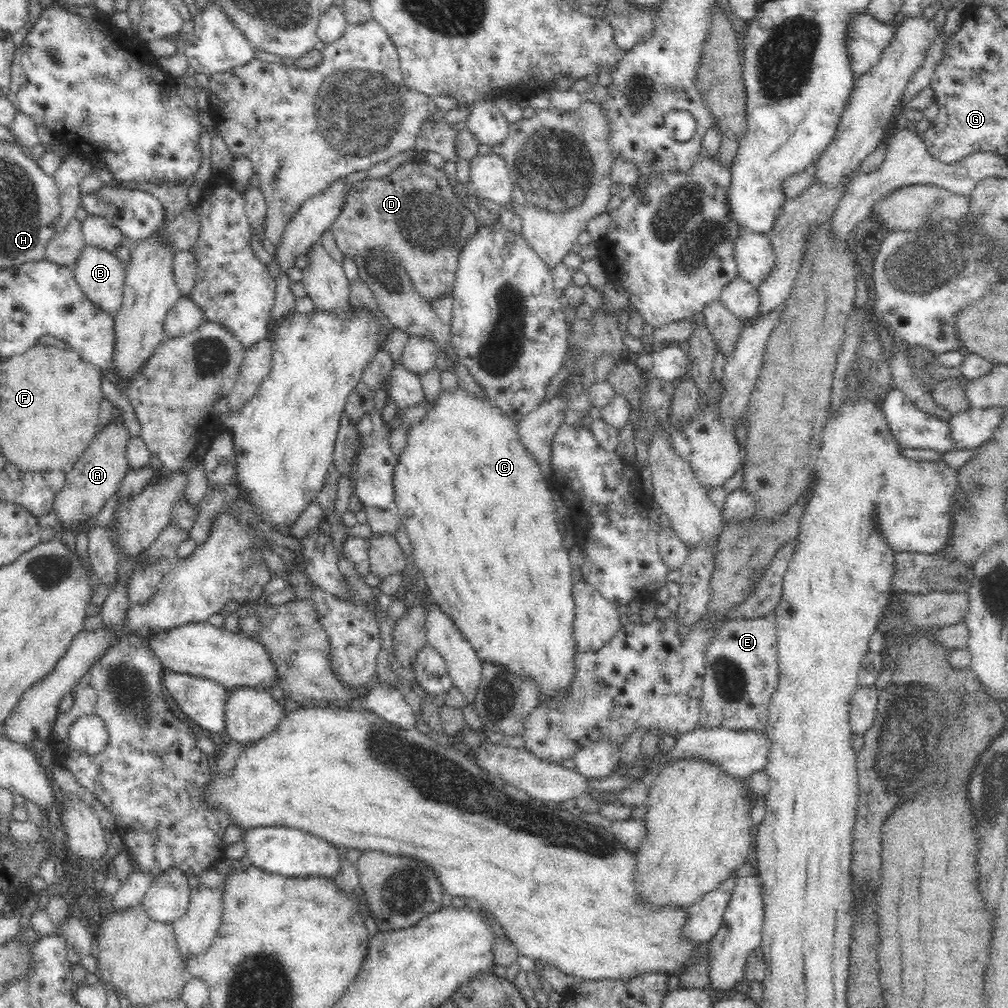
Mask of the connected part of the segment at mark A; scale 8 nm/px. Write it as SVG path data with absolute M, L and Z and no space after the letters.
M111 420L99 430L84 453L74 462L72 468L65 473L62 488L54 494L52 511L56 512L59 522L57 530L70 529L92 516L98 516L106 501L119 490L122 479L130 466L127 464L129 430L121 420Z

